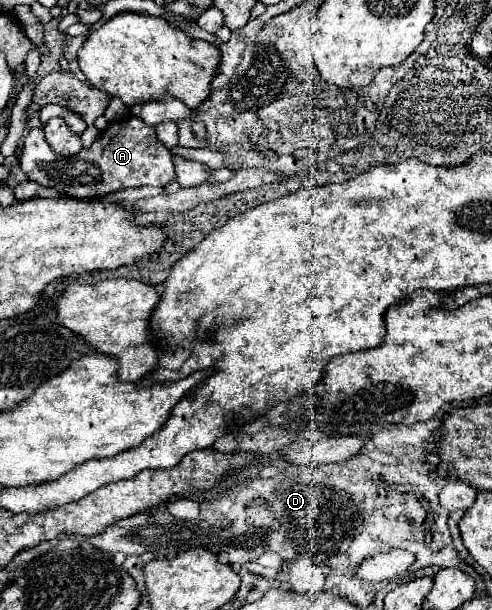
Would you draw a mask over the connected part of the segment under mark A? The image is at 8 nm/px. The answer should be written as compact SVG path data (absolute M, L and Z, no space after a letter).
M137 116L109 124L109 128L89 150L83 148L77 156L71 158L57 158L53 150L49 150L43 130L33 128L23 142L21 168L29 180L35 180L47 188L61 190L71 198L97 198L129 186L163 188L175 180L173 154L157 138L155 126L145 124Z

